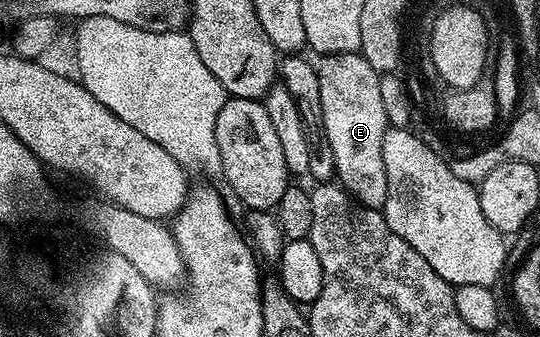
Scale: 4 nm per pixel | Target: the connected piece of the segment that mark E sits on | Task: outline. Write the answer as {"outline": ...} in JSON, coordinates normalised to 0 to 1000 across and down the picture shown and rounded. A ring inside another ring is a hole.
{"outline":[[[669,154],[607,157],[587,184],[593,234],[593,318],[596,320],[596,389],[604,421],[615,436],[619,510],[635,561],[683,620],[706,623],[719,579],[719,519],[711,519],[711,401],[719,380],[709,297],[704,294],[704,223],[674,175]]]}

